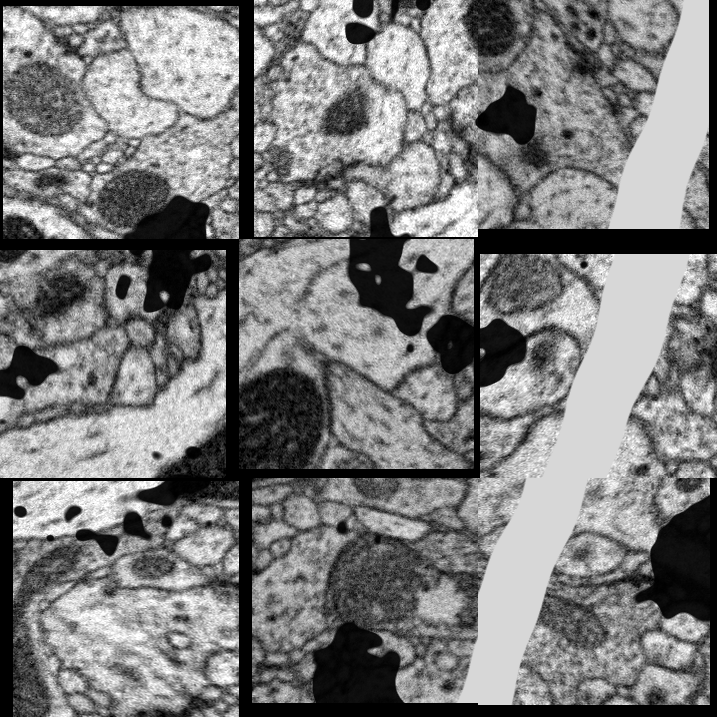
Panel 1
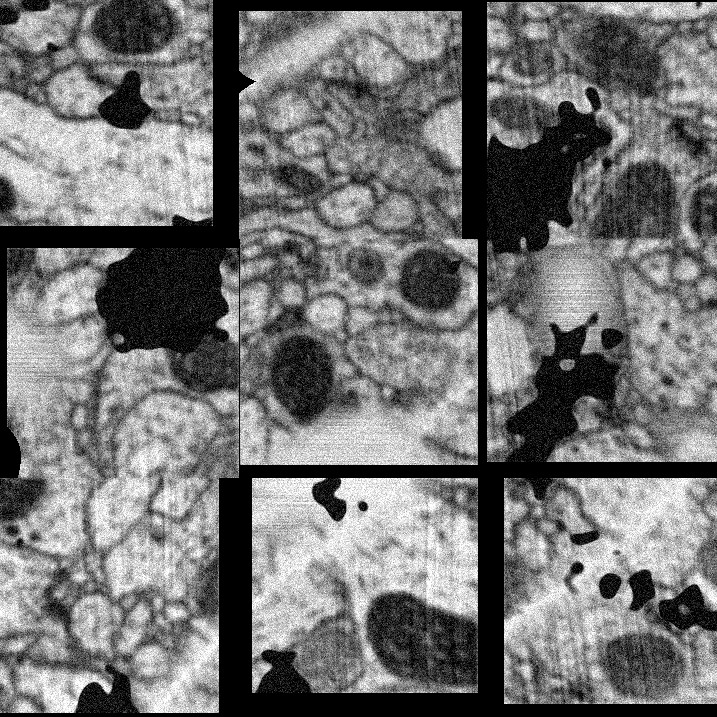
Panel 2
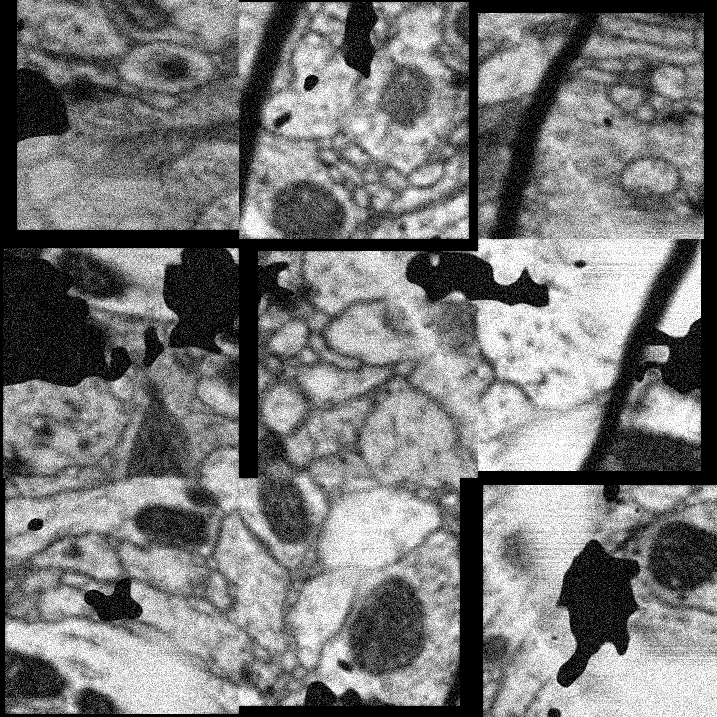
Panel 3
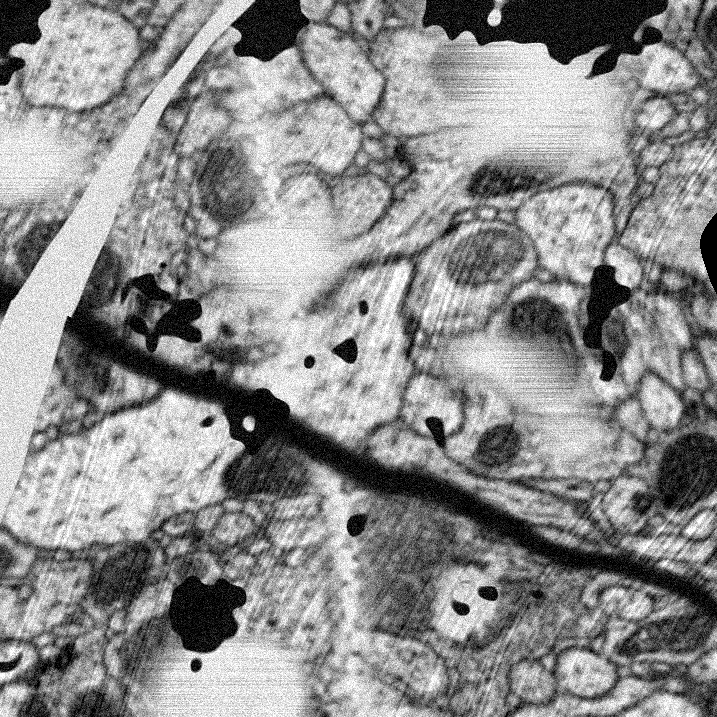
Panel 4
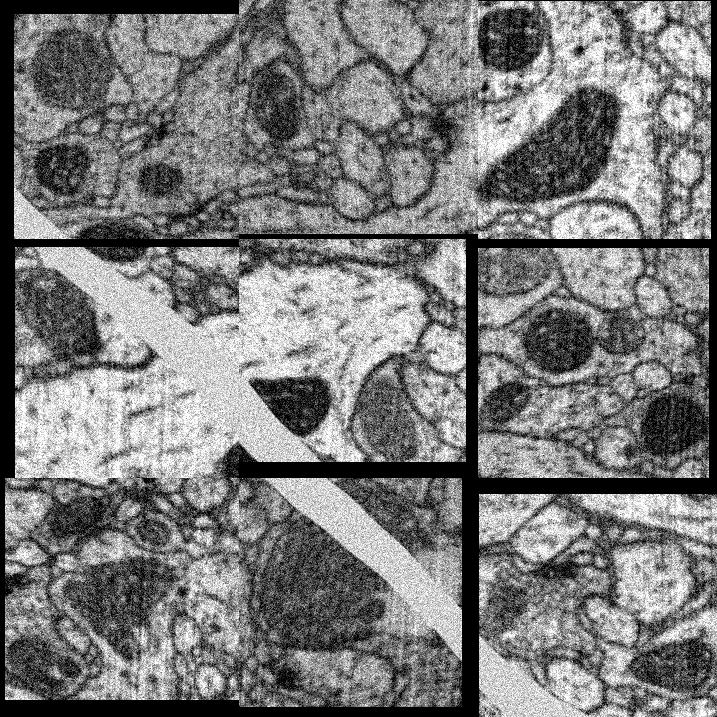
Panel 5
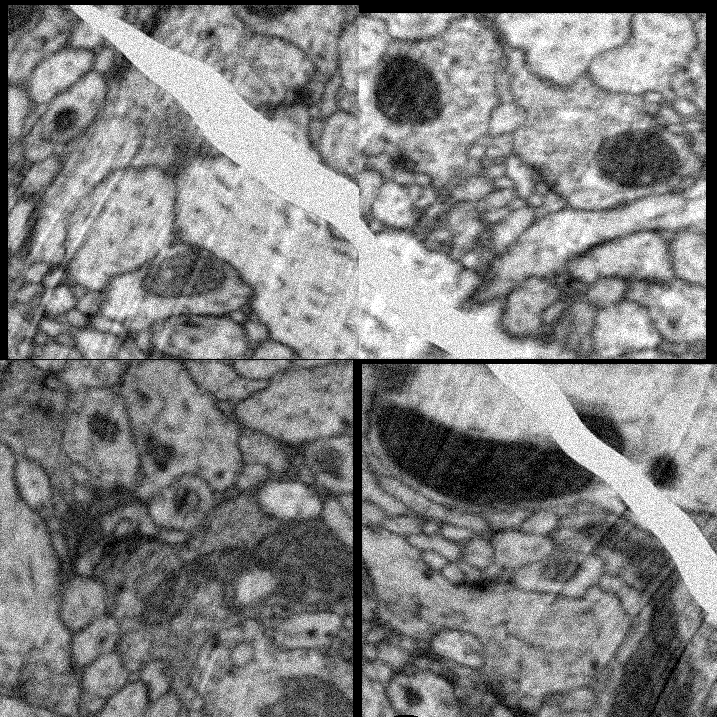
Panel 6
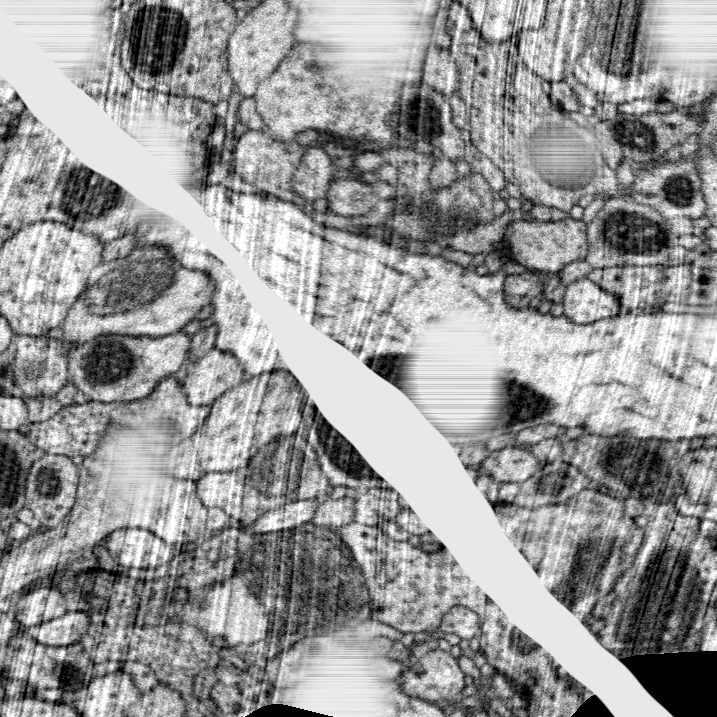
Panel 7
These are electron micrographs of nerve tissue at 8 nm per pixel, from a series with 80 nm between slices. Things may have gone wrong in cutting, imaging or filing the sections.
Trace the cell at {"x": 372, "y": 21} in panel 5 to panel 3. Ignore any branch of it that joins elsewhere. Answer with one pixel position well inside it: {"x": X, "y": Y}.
{"x": 324, "y": 604}

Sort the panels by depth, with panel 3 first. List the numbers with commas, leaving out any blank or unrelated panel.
3, 6, 1, 7, 2, 4, 5

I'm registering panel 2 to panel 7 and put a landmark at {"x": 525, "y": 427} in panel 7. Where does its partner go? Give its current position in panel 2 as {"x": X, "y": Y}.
{"x": 11, "y": 221}

